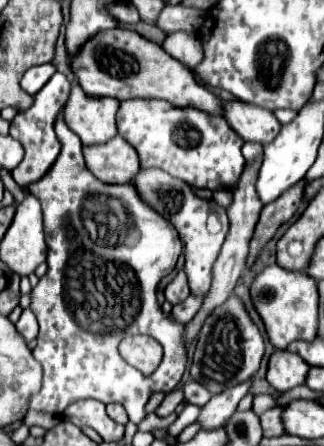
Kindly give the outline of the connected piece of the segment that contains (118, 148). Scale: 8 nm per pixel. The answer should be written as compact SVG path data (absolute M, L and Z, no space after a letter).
M120 135L104 145L88 145L82 149L88 169L104 183L130 183L140 171L134 147Z

